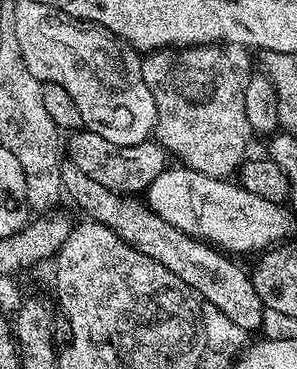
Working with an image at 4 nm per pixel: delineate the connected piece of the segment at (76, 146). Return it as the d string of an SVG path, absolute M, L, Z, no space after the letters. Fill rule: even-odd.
M77 130L70 136L73 137L70 140L68 137L67 140L68 159L73 160L75 166L79 166L79 170L83 170L83 174L95 178L95 182L99 182L99 186L107 186L107 190L112 192L144 193L145 189L151 186L151 182L155 182L155 178L159 178L159 174L163 174L167 167L167 153L156 142L119 146L107 142L107 138L88 130Z

